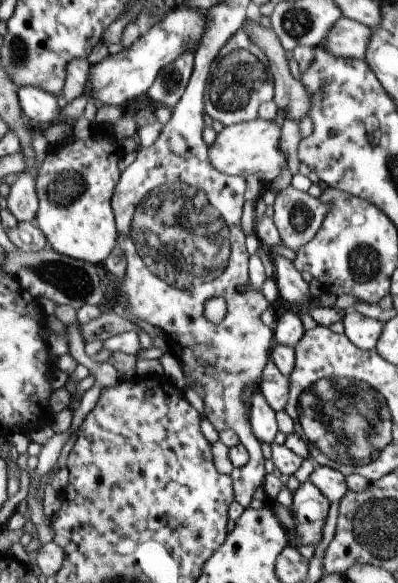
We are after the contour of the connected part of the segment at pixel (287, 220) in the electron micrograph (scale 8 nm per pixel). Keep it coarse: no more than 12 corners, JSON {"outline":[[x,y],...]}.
{"outline":[[291,186],[272,206],[280,245],[315,236],[327,205]]}

